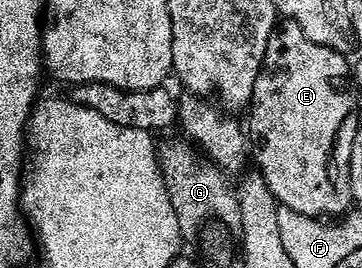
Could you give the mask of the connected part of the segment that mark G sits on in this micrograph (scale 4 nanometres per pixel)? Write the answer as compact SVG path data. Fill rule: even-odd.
M168 138L164 143L160 142L158 157L166 192L170 196L170 204L174 204L174 212L178 216L181 235L185 239L194 237L207 218L221 222L232 232L239 231L242 212L237 187L233 183L232 186L228 183L229 175L215 162L201 157L197 147L191 141L180 138Z

